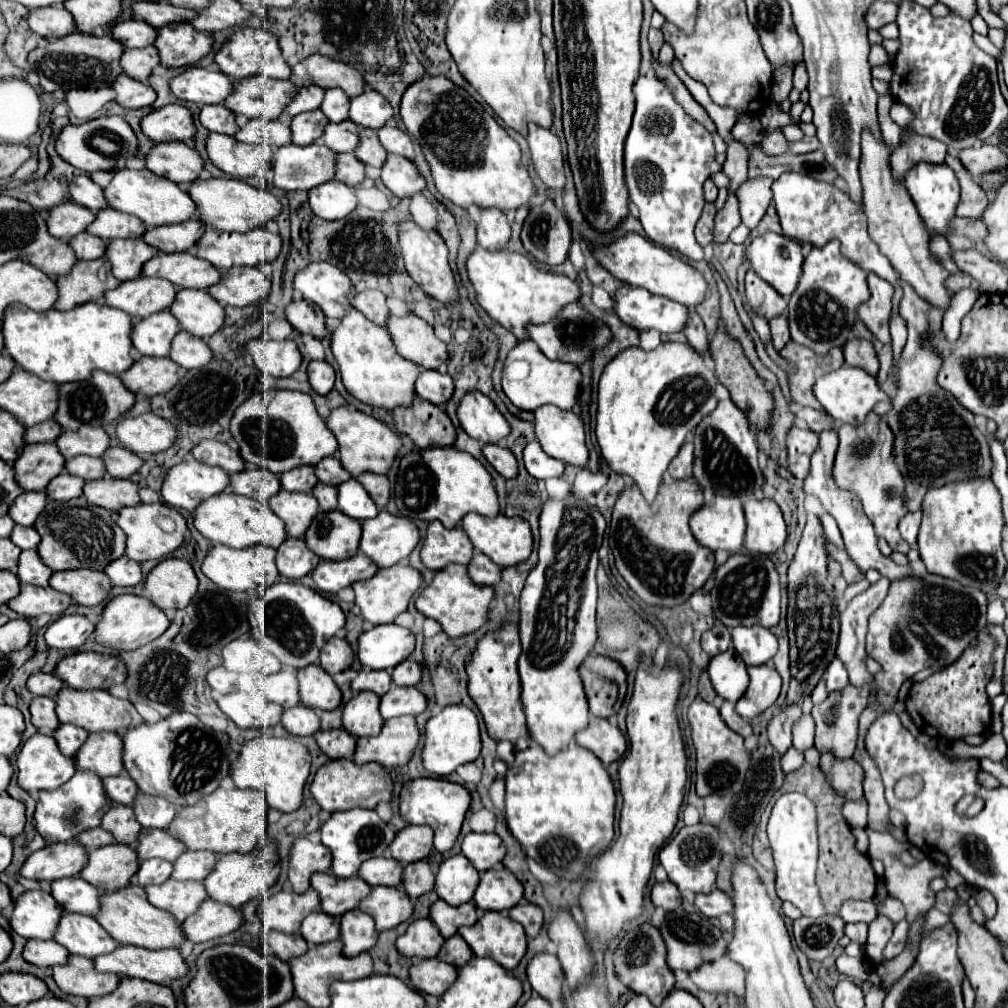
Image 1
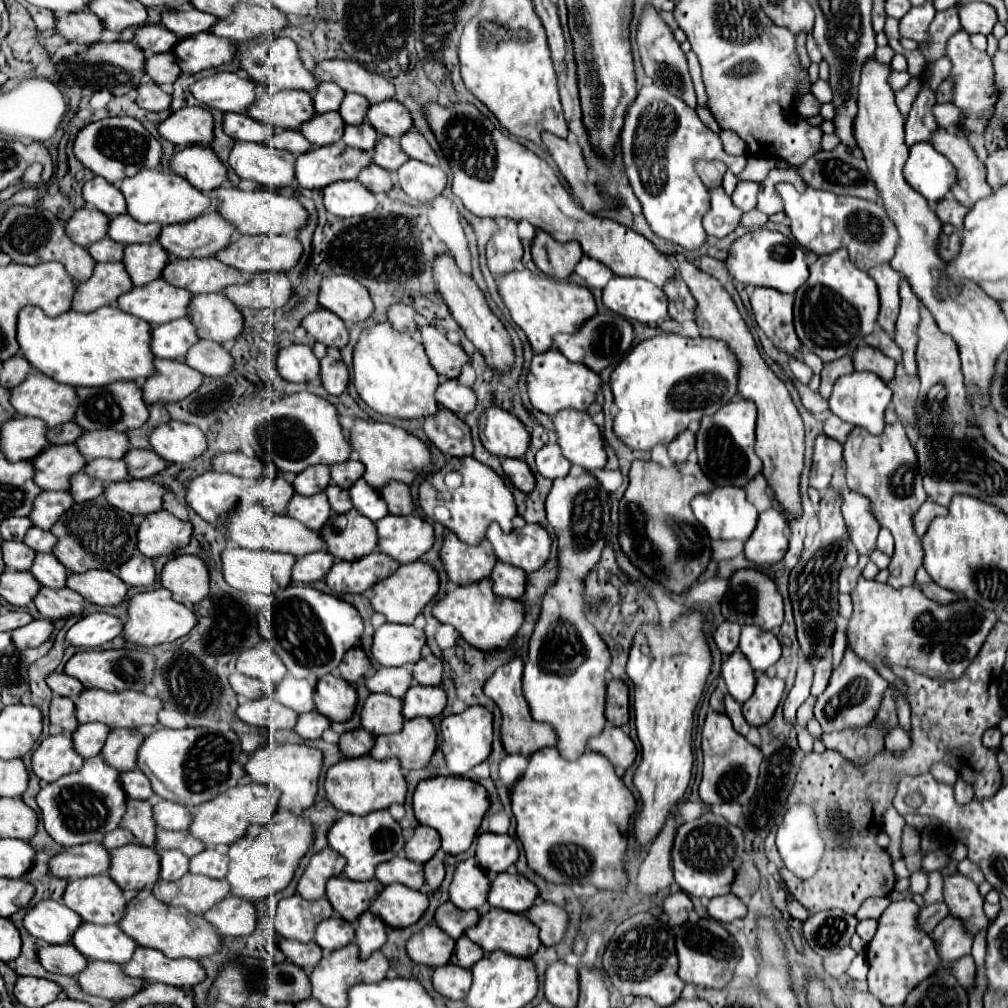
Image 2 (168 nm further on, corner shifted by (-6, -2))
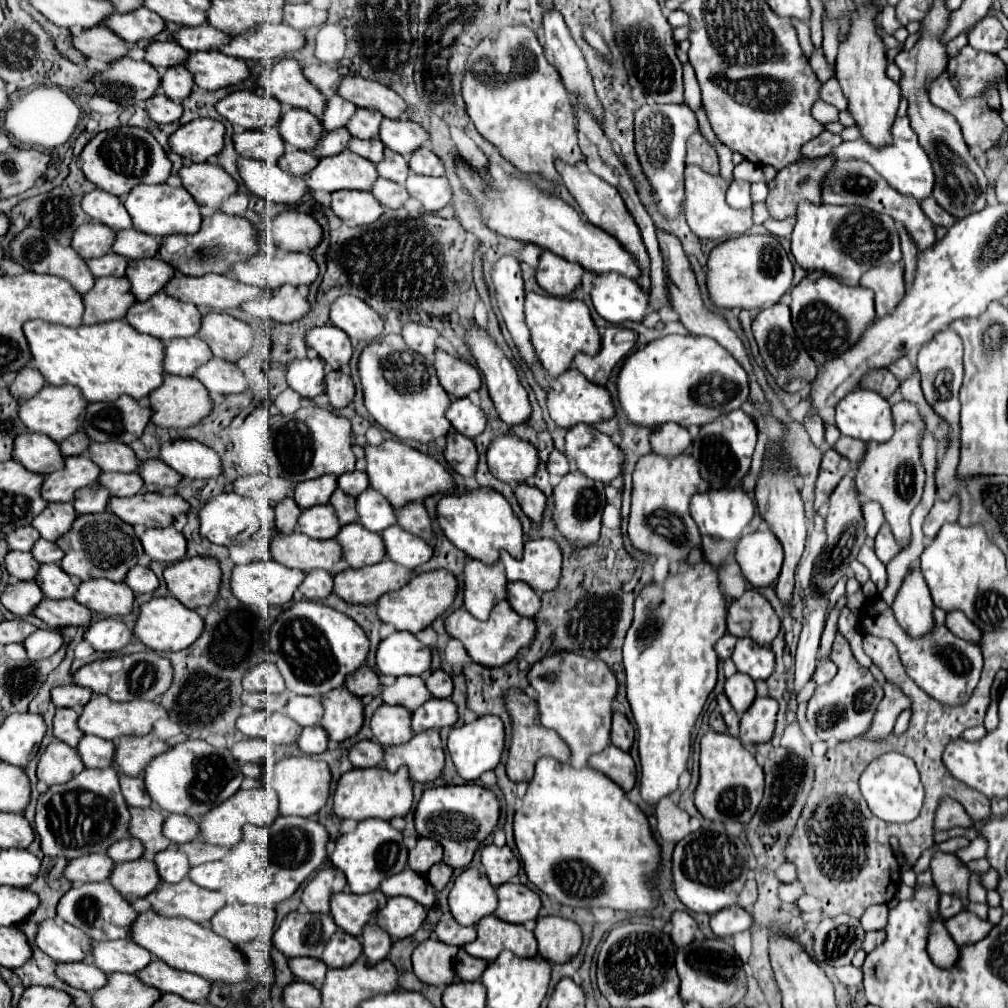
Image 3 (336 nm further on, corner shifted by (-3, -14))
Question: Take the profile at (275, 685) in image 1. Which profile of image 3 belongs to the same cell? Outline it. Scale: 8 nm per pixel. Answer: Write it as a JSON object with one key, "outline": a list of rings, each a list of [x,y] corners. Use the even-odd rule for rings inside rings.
{"outline":[[[292,694],[284,712],[300,726],[316,726],[322,720],[320,696],[296,696]]]}

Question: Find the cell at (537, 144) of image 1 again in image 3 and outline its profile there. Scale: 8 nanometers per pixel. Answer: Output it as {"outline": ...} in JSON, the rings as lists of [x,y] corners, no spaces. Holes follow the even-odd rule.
{"outline":[[[556,162],[556,170],[558,174],[562,176],[562,182],[564,186],[568,188],[568,192],[574,196],[574,200],[578,202],[584,218],[602,228],[604,232],[608,232],[610,236],[614,236],[626,252],[632,252],[634,260],[638,262],[638,268],[642,268],[642,276],[638,276],[638,286],[642,286],[642,290],[646,294],[650,294],[650,256],[646,256],[646,246],[642,244],[642,238],[640,238],[640,232],[638,232],[638,226],[634,224],[634,218],[630,216],[628,210],[624,210],[624,200],[622,196],[618,194],[618,190],[614,186],[610,186],[608,182],[604,182],[602,178],[598,178],[596,174],[592,174],[588,168],[584,168],[582,164],[578,166],[570,166],[570,164],[564,164],[564,162]]]}

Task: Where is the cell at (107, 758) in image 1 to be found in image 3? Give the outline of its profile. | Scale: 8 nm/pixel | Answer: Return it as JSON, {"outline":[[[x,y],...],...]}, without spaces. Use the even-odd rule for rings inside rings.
{"outline":[[[152,734],[146,736],[122,736],[118,746],[116,746],[116,754],[114,754],[114,762],[120,766],[120,770],[128,776],[142,776],[146,770],[146,764],[166,752],[170,746],[164,740],[154,738]]]}

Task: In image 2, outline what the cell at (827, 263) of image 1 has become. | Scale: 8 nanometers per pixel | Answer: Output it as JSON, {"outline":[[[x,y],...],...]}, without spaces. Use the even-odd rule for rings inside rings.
{"outline":[[[845,248],[819,256],[809,266],[805,286],[795,292],[795,332],[801,344],[815,352],[823,362],[833,362],[845,354],[851,354],[863,338],[873,332],[877,314],[877,284],[867,272],[853,266]]]}

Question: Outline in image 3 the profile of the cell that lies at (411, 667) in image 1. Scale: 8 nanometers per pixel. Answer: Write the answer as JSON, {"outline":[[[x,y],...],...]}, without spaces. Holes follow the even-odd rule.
{"outline":[[[446,670],[430,672],[424,678],[426,678],[426,686],[432,692],[432,696],[436,696],[436,698],[450,698],[452,696],[454,686],[452,686],[452,678]]]}

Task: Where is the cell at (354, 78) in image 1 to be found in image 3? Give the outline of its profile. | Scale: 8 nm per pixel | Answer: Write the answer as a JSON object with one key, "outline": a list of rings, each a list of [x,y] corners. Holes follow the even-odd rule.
{"outline":[[[346,76],[340,82],[338,94],[356,106],[362,108],[372,108],[382,112],[390,120],[402,118],[406,110],[406,102],[388,86],[376,82],[376,80],[366,80],[362,76]]]}

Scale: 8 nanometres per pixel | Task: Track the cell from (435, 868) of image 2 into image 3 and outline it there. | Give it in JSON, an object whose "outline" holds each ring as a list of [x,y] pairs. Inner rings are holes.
{"outline":[[[444,862],[434,864],[434,866],[430,868],[430,872],[428,872],[428,882],[430,882],[436,890],[442,890],[442,888],[448,884],[452,872],[454,872],[454,870],[452,870],[448,864],[444,864]]]}

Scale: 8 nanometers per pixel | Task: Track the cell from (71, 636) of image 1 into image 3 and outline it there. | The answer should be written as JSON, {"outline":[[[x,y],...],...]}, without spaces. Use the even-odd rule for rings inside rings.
{"outline":[[[104,618],[104,620],[94,622],[86,630],[84,638],[98,652],[116,652],[116,650],[122,650],[130,642],[132,630],[116,618]]]}

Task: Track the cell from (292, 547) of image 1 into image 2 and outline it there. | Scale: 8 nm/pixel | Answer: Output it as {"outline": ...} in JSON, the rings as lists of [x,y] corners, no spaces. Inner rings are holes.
{"outline":[[[325,550],[305,554],[305,556],[297,558],[297,562],[293,566],[293,580],[303,582],[303,584],[321,580],[329,572],[333,562],[335,562],[335,558]]]}

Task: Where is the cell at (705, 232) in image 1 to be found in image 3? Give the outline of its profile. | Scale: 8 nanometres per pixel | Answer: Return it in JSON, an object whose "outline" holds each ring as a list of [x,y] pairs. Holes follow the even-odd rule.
{"outline":[[[686,166],[684,170],[684,216],[690,230],[698,238],[706,240],[720,240],[730,236],[740,236],[750,230],[752,226],[752,210],[736,210],[730,208],[726,202],[726,190],[730,182],[724,180],[720,174],[708,174],[698,166]]]}

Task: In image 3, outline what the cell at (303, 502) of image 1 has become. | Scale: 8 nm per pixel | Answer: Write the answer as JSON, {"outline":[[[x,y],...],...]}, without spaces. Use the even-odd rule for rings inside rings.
{"outline":[[[318,504],[314,508],[302,510],[302,516],[300,516],[298,526],[296,526],[298,532],[312,536],[312,538],[318,538],[318,540],[336,538],[340,528],[342,526],[338,522],[338,516],[336,516],[332,504]]]}

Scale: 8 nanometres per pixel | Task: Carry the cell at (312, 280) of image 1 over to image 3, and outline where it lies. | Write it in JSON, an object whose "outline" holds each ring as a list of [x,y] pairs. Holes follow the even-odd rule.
{"outline":[[[340,296],[330,308],[330,320],[352,340],[374,340],[382,334],[380,314],[356,296]]]}

